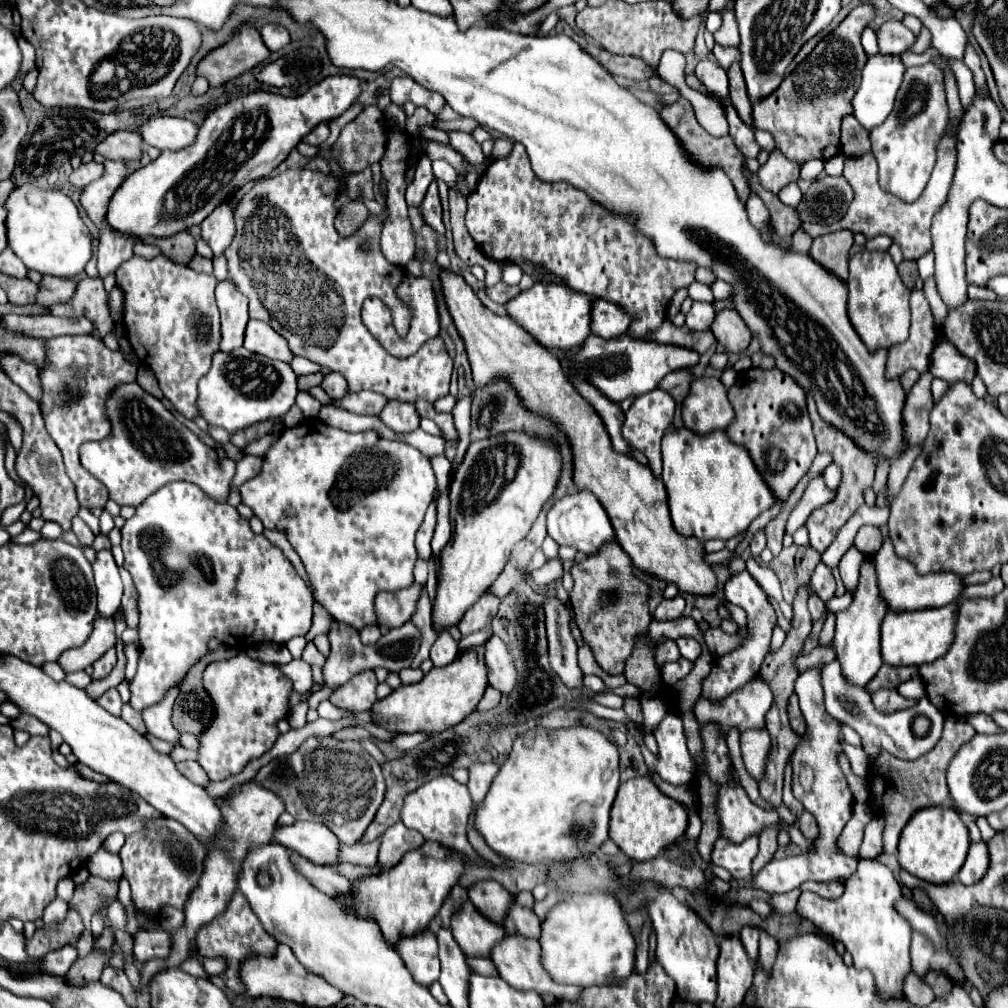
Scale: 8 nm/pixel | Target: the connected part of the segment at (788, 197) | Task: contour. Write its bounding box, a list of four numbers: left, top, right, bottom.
[778,183,803,207]

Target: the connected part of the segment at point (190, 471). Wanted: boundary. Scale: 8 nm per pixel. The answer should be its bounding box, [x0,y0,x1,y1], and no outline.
[80,383,236,507]

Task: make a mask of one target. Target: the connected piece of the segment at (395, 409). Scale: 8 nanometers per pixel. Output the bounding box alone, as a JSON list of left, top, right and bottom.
[380,401,420,433]

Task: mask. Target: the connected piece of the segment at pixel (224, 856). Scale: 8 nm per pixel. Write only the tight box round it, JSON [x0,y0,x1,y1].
[142,781,284,985]

